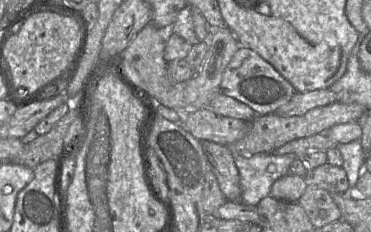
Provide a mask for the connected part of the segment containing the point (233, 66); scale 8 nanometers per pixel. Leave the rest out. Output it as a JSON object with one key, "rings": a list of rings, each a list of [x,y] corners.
{"rings":[[[240,45],[224,70],[220,92],[249,107],[257,115],[274,113],[290,101],[296,90],[268,61],[249,47]]]}

